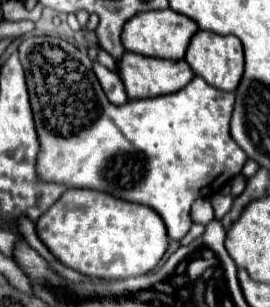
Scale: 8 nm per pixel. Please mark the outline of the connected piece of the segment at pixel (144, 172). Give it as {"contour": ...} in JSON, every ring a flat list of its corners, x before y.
{"contour":[[25,34,19,44,19,60,25,68,31,108,41,142,37,160,39,174,45,180,67,184,67,188,93,188,129,202,151,206,165,220,171,240,181,240,189,232,193,224,189,216,191,204,197,196,201,196,201,190,211,186,213,194,215,190,223,188,231,176,241,172,249,158,229,134,235,94,221,92,199,76,195,76,175,94,127,100,125,104,115,106,107,100,99,86,91,58,87,56,87,48,73,46,61,38]]}

